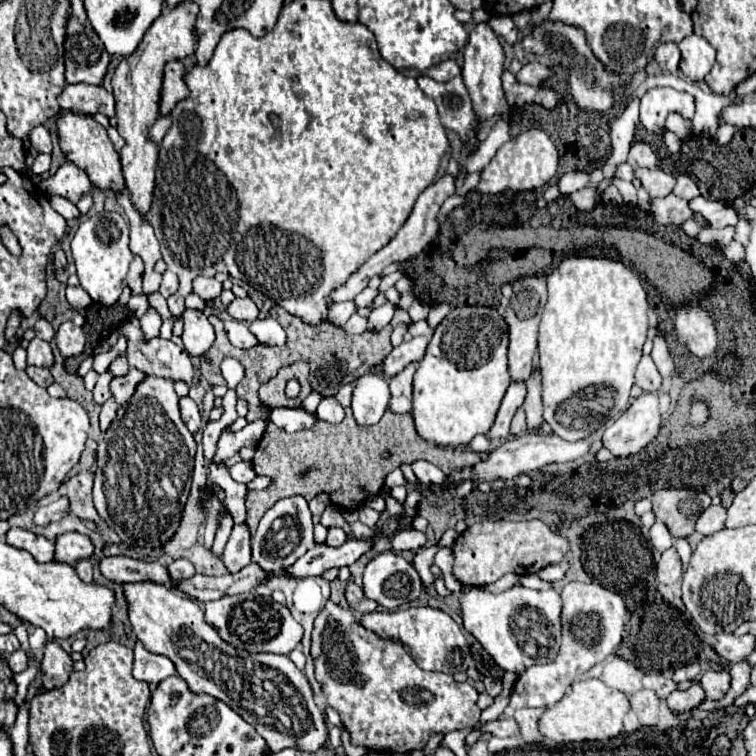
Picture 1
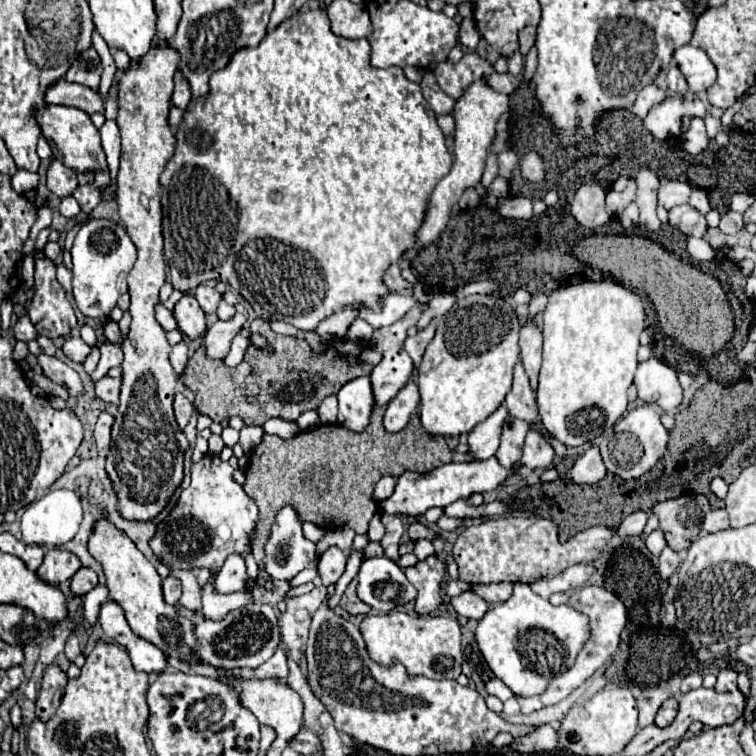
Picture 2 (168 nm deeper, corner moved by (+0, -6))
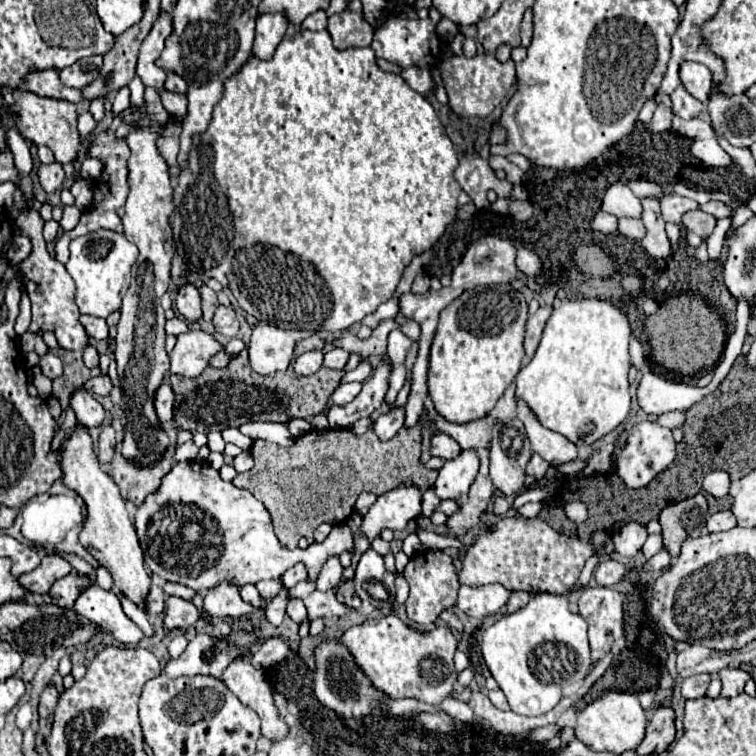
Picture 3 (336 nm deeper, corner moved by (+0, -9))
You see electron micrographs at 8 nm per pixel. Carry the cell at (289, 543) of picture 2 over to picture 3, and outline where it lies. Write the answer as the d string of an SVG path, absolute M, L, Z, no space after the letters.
M296 563L292 569L288 569L288 571L282 575L282 583L284 583L284 587L294 587L296 583L304 581L306 577L308 577L308 573L306 573L306 565Z

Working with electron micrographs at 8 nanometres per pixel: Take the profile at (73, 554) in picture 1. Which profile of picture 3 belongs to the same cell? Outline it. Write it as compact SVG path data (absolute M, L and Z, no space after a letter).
M46 555L46 557L42 557L42 563L34 571L24 573L22 577L18 577L18 581L30 593L48 593L50 585L54 585L54 581L62 579L70 571L72 571L72 565L64 557Z

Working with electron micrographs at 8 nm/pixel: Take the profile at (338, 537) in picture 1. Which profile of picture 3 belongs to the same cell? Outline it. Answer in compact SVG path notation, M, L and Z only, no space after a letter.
M330 557L330 559L324 563L324 567L322 567L320 575L318 575L318 585L316 585L316 587L318 587L320 591L334 589L334 587L338 585L338 581L340 581L340 575L342 575L340 559L338 559L338 557Z

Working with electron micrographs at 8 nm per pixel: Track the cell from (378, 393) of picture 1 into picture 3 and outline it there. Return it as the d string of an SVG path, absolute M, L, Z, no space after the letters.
M342 383L334 395L332 395L332 403L334 405L348 405L362 389L362 383Z

